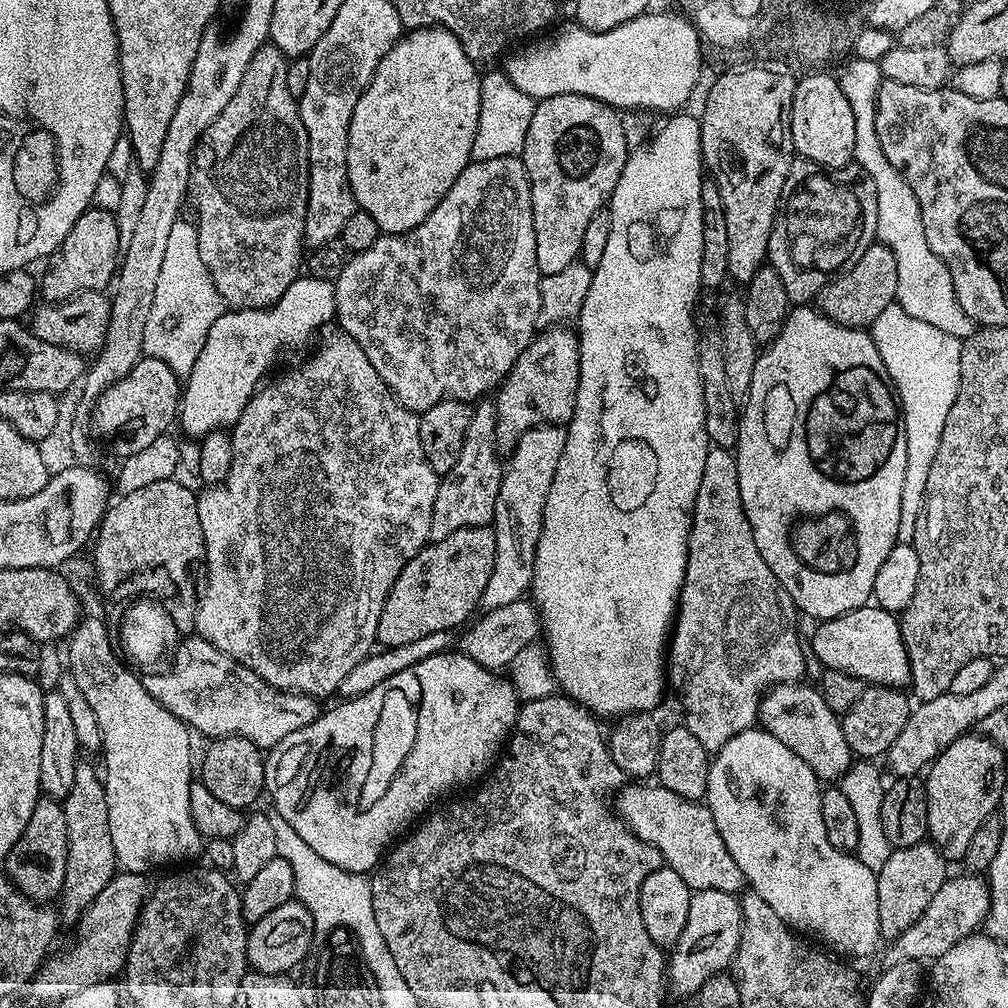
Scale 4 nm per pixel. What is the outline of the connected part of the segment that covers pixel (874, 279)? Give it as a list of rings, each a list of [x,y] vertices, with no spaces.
[[[882,243],[871,244],[850,266],[850,270],[841,272],[834,277],[822,290],[817,294],[814,301],[815,307],[826,318],[830,318],[835,324],[841,324],[847,328],[867,329],[890,306],[896,299],[898,290],[898,265],[894,260],[894,254],[891,253],[886,245]]]

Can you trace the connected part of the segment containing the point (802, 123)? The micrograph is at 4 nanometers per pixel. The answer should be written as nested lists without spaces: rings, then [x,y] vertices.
[[[827,71],[804,74],[797,79],[790,114],[792,147],[797,157],[813,160],[824,168],[847,168],[854,156],[854,115],[835,75]]]

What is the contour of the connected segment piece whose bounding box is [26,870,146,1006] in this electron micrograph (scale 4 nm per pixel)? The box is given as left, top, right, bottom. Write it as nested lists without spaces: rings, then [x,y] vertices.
[[[117,871],[98,893],[98,898],[90,902],[90,906],[76,921],[76,937],[72,944],[66,945],[61,952],[53,951],[45,959],[37,968],[35,976],[28,981],[26,992],[38,1003],[54,1006],[59,1000],[70,998],[86,986],[97,984],[99,980],[119,977],[128,960],[128,947],[132,945],[136,923],[140,921],[140,910],[146,899],[144,880],[141,873]]]

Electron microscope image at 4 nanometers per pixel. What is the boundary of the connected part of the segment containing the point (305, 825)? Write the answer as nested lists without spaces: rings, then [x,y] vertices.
[[[445,650],[434,654],[386,678],[386,682],[374,686],[374,690],[361,696],[345,699],[340,703],[344,704],[330,709],[329,712],[328,709],[321,711],[320,717],[310,722],[310,726],[302,726],[302,730],[294,730],[294,734],[286,734],[282,742],[273,746],[264,762],[264,787],[267,798],[269,796],[272,799],[271,807],[278,814],[282,814],[282,818],[286,818],[290,826],[294,826],[294,831],[301,836],[302,842],[306,842],[306,846],[310,846],[310,850],[314,850],[314,854],[326,858],[326,862],[334,862],[334,866],[342,870],[361,874],[371,873],[383,861],[389,849],[413,827],[414,821],[423,817],[433,807],[431,804],[439,796],[444,796],[447,792],[470,783],[472,779],[476,779],[476,782],[483,781],[491,773],[512,729],[516,726],[516,715],[520,713],[521,706],[521,701],[507,675],[478,666],[474,658],[470,658],[459,650]]]

